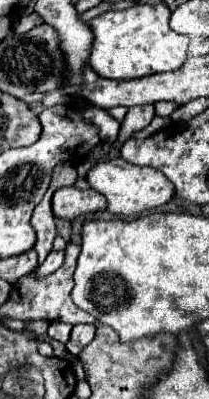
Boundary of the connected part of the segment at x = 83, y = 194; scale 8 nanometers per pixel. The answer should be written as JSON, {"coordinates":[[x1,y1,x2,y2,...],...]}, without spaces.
{"coordinates":[[63,187,53,195,53,213,65,221,73,221,87,213,105,211,107,201,93,189,77,189,77,187]]}

